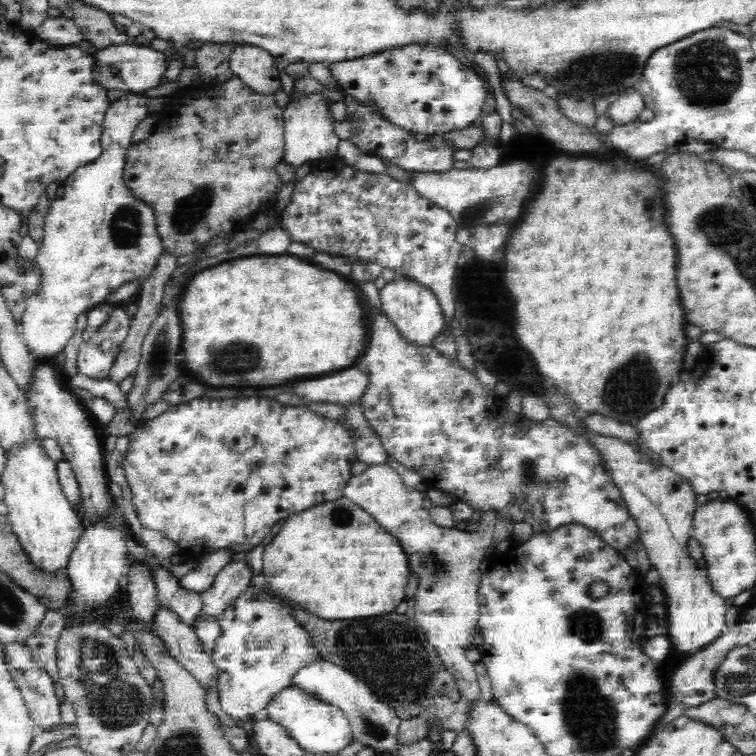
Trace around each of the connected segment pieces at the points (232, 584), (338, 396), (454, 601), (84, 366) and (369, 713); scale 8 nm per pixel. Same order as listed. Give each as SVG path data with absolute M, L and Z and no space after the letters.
M244 560L230 562L221 568L214 577L212 586L204 592L199 592L201 609L191 622L191 627L196 631L204 622L218 622L226 608L230 608L244 590L249 588L252 576L250 568Z
M347 368L342 372L304 380L292 386L289 392L298 400L308 403L345 403L361 396L367 378L360 369Z
M389 465L370 466L364 474L353 475L344 490L344 497L360 507L390 533L406 554L410 576L416 576L415 619L426 631L426 638L434 645L440 659L456 679L464 700L478 702L480 686L474 663L466 659L467 647L472 644L479 617L478 587L482 570L483 548L493 544L498 509L490 507L482 512L476 534L468 534L456 527L444 528L431 519L423 508L424 493L408 488L401 476Z
M100 305L95 307L88 315L88 324L82 331L82 343L78 353L77 367L82 374L90 378L106 378L109 370L121 352L121 345L126 339L131 320L126 315L124 307Z
M318 654L307 661L302 661L295 668L289 686L301 690L308 696L315 696L323 703L342 711L350 723L356 742L378 752L395 745L395 734L401 720L389 706L382 704L374 696L372 689L362 679L342 668L342 665Z

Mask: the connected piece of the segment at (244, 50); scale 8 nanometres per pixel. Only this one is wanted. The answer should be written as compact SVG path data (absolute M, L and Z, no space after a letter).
M236 45L230 56L229 67L250 95L270 96L281 88L274 61L259 48Z

